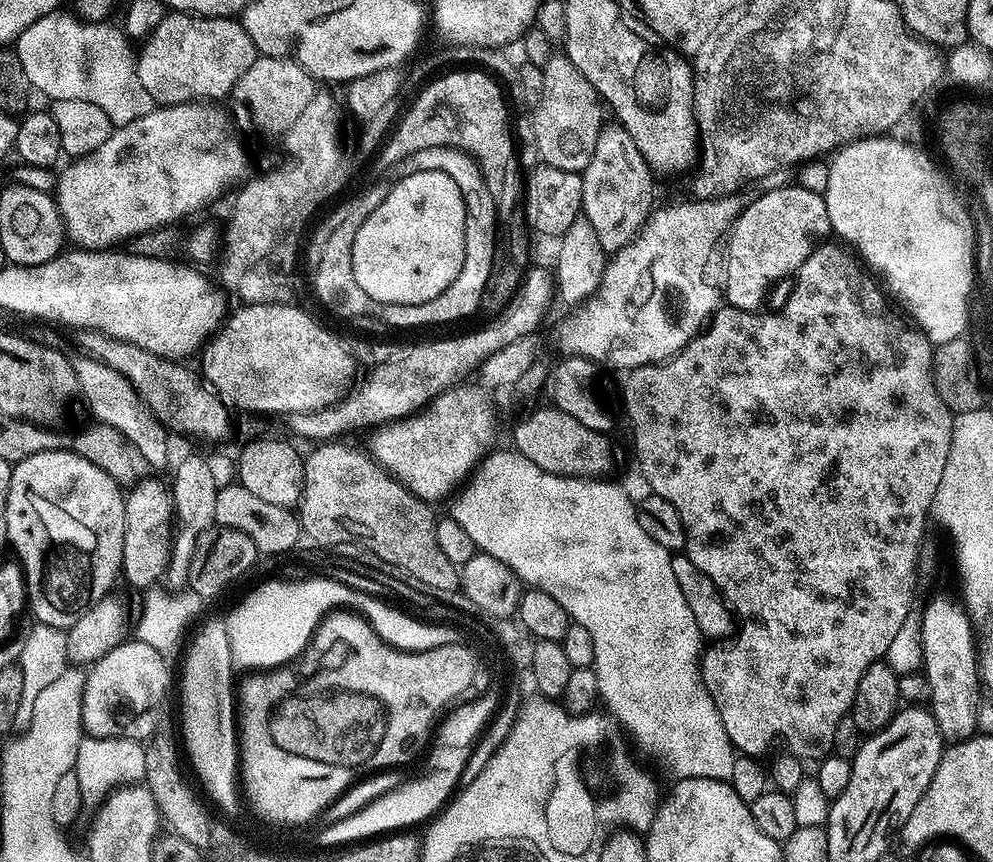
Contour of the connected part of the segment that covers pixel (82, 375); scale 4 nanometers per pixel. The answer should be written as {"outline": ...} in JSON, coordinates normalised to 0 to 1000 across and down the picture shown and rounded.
{"outline":[[[88,411],[80,412],[72,414],[73,428],[77,430],[80,454],[83,459],[85,455],[86,462],[89,463],[90,476],[97,481],[94,484],[100,491],[115,494],[119,503],[126,506],[135,517],[135,522],[143,527],[145,537],[150,544],[165,543],[169,537],[172,539],[174,534],[173,520],[169,516],[170,498],[162,492],[161,486],[149,474],[147,466],[143,466],[139,452],[135,452],[135,448],[127,439],[123,439],[119,429],[111,429],[111,425],[94,418]]]}

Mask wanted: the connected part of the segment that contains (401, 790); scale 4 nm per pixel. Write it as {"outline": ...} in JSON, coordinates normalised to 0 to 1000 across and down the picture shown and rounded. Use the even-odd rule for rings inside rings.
{"outline":[[[425,898],[420,904],[411,908],[403,910],[397,915],[396,921],[388,923],[379,930],[371,932],[354,945],[340,954],[331,955],[320,970],[320,977],[324,981],[348,981],[367,977],[388,968],[407,963],[409,958],[415,958],[423,954],[432,952],[440,945],[444,937],[454,927],[458,920],[461,908],[451,905],[451,900],[439,900],[436,898]]]}

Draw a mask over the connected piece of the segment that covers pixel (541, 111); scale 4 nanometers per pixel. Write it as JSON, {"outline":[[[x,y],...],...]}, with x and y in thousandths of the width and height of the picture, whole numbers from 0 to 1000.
{"outline":[[[557,63],[547,84],[549,94],[546,96],[545,111],[536,130],[536,158],[540,161],[540,176],[547,189],[562,197],[587,201],[588,195],[594,193],[604,152],[610,147],[609,122],[598,100],[594,100],[594,95],[584,85],[582,77],[572,70],[571,64]]]}

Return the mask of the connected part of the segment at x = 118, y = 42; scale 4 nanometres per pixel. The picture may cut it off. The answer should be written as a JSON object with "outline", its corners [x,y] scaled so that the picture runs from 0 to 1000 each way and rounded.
{"outline":[[[64,9],[56,10],[43,17],[32,26],[14,49],[14,59],[31,101],[37,108],[40,106],[48,111],[51,117],[81,116],[97,121],[107,130],[117,148],[152,136],[159,122],[151,104],[143,99],[138,84],[138,66],[136,59],[133,60],[134,52],[125,35],[120,29],[113,30],[111,26],[94,24],[80,17],[77,20],[68,13]]]}

